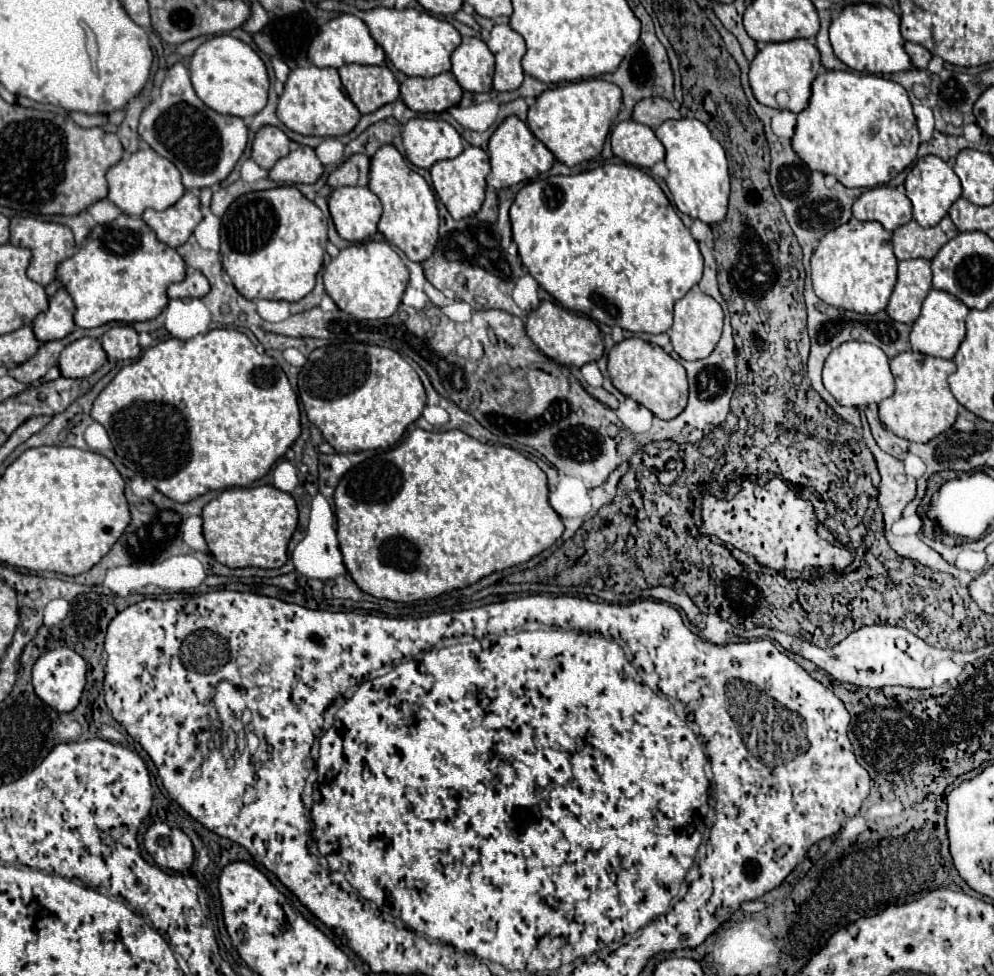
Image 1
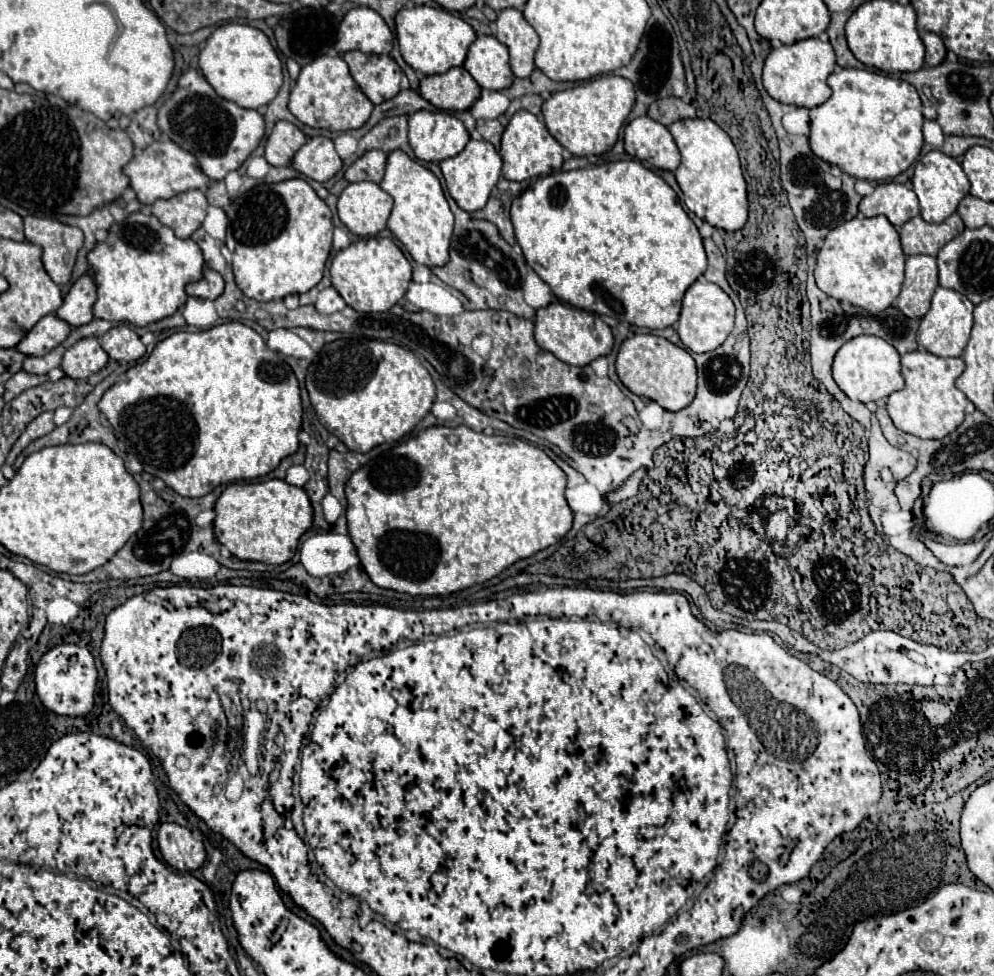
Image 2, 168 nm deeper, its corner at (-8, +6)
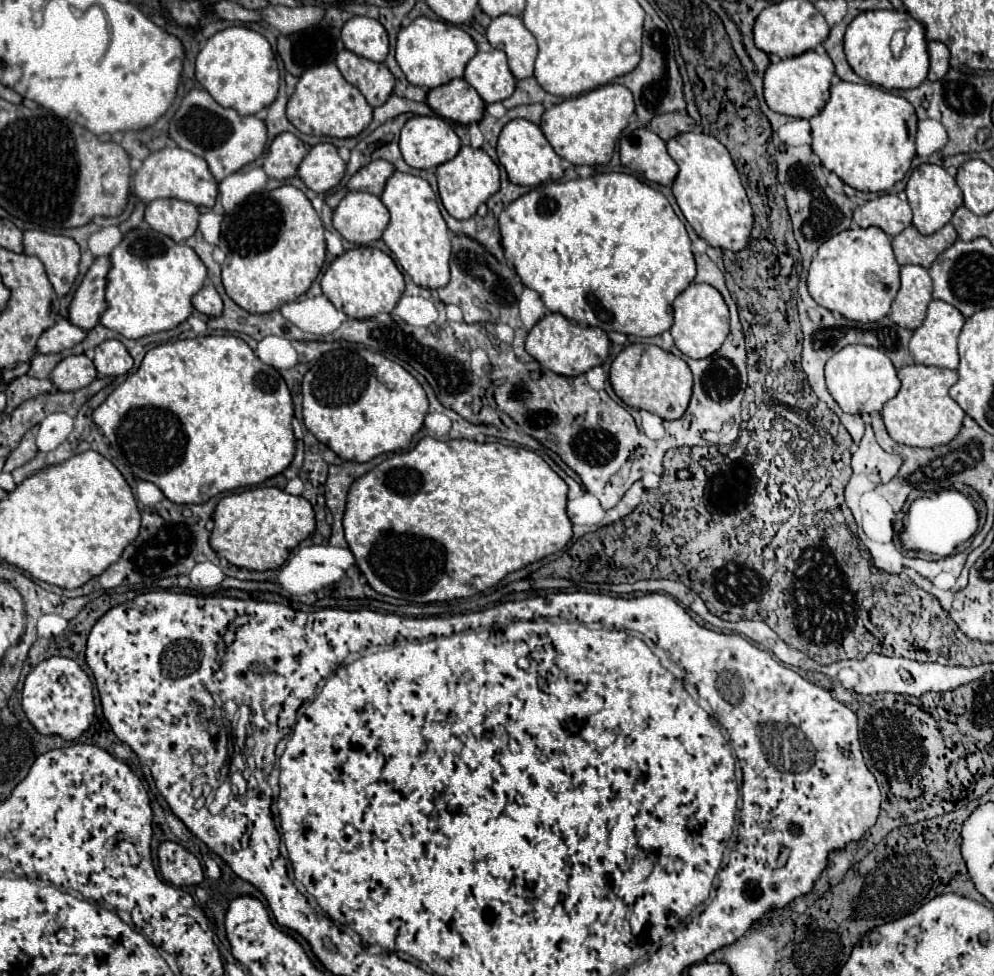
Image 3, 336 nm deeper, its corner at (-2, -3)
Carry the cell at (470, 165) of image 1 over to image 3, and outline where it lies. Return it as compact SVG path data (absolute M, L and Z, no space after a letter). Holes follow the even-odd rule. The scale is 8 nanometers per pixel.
M469 145L461 147L451 161L441 163L435 175L437 175L439 197L443 201L443 207L455 219L473 217L477 213L477 207L485 203L493 193L499 191L499 167L483 149L473 149Z

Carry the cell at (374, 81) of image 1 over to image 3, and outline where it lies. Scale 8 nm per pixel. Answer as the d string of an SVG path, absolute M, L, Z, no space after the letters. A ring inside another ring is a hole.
M347 49L339 51L335 63L337 63L339 71L343 73L343 77L365 95L365 99L369 101L371 107L383 105L389 99L389 95L393 93L395 79L383 63L369 61Z

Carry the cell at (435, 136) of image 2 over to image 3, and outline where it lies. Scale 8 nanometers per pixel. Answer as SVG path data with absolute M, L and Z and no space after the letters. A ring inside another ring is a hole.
M415 115L403 125L399 147L409 167L435 169L457 155L461 139L441 117Z

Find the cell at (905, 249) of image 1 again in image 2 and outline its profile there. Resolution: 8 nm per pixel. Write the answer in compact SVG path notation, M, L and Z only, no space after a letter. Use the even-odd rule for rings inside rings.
M955 212L941 224L929 224L921 216L915 216L899 228L899 235L903 252L907 256L911 254L935 256L949 240L953 240L963 230L965 230L963 220Z

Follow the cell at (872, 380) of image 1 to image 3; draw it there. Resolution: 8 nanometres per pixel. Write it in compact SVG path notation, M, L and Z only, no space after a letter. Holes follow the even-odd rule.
M847 345L837 351L825 365L827 389L845 413L873 413L881 411L883 405L897 395L901 383L897 379L897 369L891 359L879 349L865 345Z

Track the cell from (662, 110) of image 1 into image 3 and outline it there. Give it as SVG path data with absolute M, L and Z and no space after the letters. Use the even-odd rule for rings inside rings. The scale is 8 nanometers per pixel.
M665 113L665 115L657 115L649 127L663 139L669 141L671 137L679 135L679 133L687 133L695 129L695 121L689 115L681 115L681 113Z

